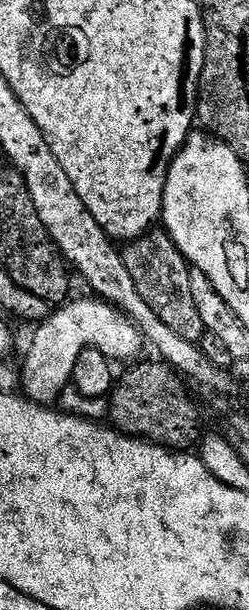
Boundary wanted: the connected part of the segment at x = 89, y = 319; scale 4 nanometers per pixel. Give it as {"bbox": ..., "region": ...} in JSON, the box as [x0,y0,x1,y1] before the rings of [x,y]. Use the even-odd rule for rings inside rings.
{"bbox":[22,299,147,406],"region":[[[92,299],[92,300],[91,300]],[[102,299],[70,300],[61,313],[52,312],[34,331],[23,365],[22,394],[37,405],[52,406],[64,396],[70,386],[79,355],[87,348],[106,353],[110,361],[133,363],[147,349],[145,336],[126,313]],[[73,301],[73,302],[72,302]]]}

